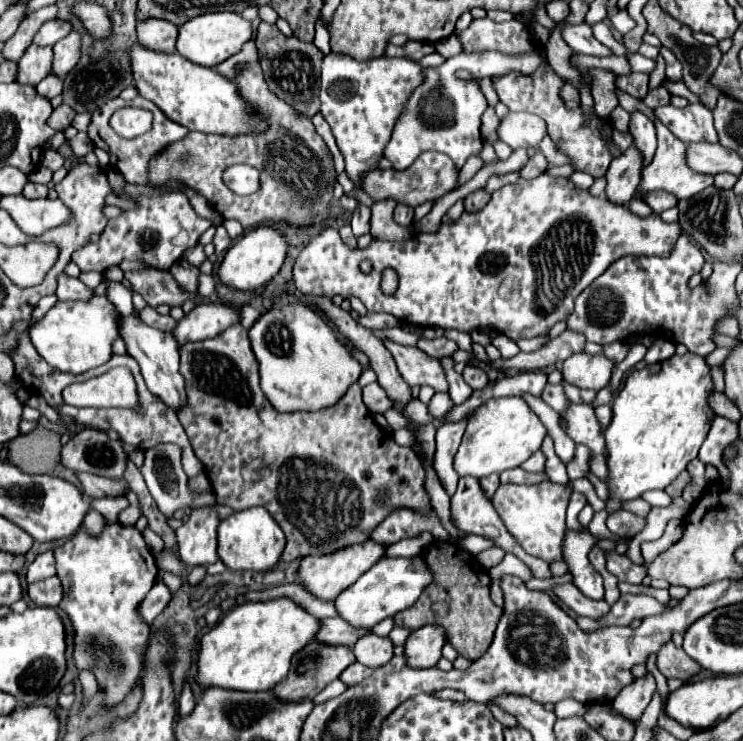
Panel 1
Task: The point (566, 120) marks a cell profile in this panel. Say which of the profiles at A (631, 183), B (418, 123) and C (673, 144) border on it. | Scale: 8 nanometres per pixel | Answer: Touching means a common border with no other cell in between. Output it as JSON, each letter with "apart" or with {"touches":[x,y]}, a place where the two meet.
{"A":{"touches":[607,167]},"B":{"touches":[519,74]},"C":"apart"}

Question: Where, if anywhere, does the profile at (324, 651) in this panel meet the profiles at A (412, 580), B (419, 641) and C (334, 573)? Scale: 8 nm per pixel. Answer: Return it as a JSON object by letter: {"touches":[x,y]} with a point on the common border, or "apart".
{"A":"apart","B":"apart","C":"apart"}

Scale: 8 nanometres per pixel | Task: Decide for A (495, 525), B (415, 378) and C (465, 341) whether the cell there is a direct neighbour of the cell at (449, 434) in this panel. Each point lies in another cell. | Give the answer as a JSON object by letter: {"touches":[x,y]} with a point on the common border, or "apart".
{"A":{"touches":[456,487]},"B":"apart","C":"apart"}

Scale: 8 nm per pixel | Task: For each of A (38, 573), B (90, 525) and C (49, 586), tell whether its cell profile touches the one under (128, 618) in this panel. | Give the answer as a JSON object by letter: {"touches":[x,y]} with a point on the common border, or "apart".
{"A":{"touches":[54,561]},"B":{"touches":[93,536]},"C":{"touches":[61,587]}}

